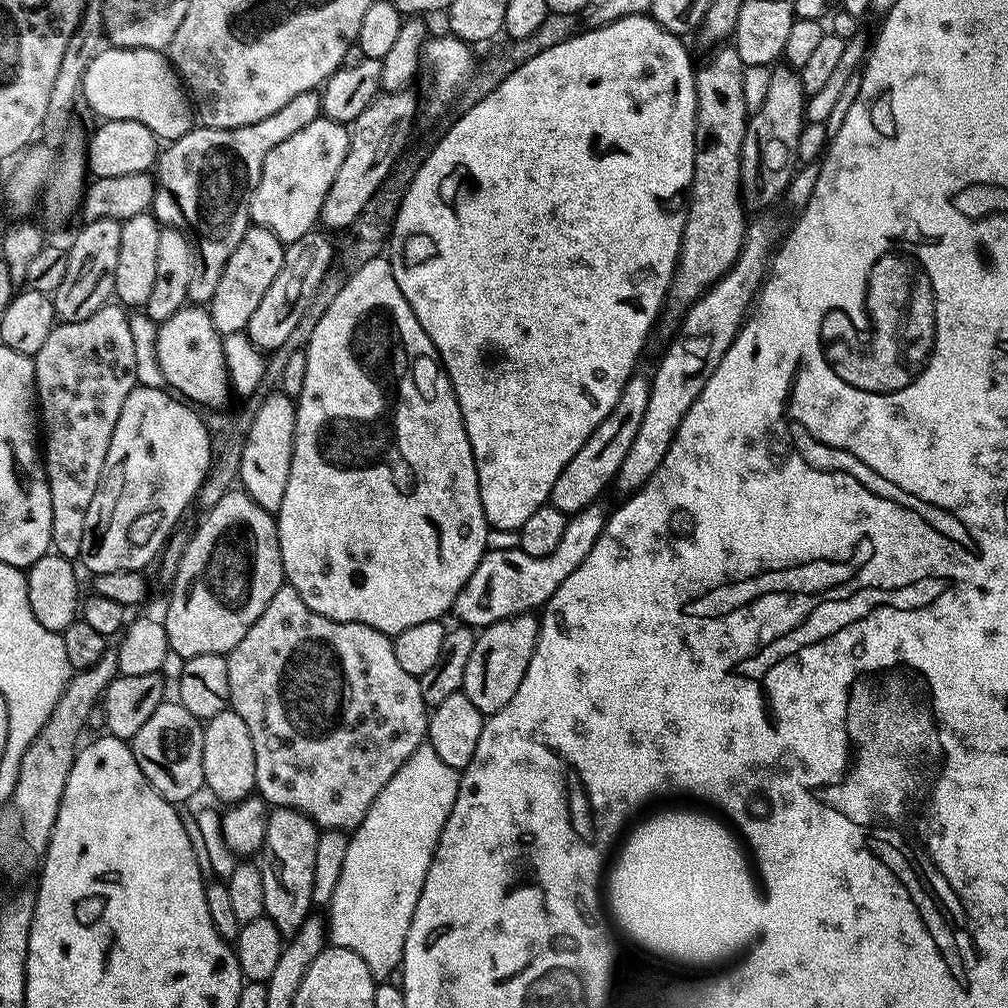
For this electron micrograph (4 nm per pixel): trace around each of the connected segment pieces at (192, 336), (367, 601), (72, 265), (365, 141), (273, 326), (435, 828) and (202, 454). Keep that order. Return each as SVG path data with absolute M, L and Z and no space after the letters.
M185 306L155 329L160 369L167 387L193 405L220 404L230 396L228 367L224 361L222 334L214 326L212 313L204 306Z
M383 255L371 258L362 270L358 270L339 291L338 298L314 329L306 349L306 382L302 382L300 395L295 397L296 425L292 443L290 478L286 478L286 494L282 494L282 506L275 513L276 529L280 539L280 553L284 567L284 579L298 590L302 602L312 612L322 614L338 622L365 624L385 634L395 634L418 626L418 622L440 620L453 611L462 586L474 574L487 546L490 529L486 514L482 510L482 498L478 486L478 470L466 434L464 419L456 401L448 373L444 371L436 348L430 342L426 330L418 322L410 302L398 290L394 282L391 259Z
M90 220L83 226L85 228L73 238L68 248L66 274L58 285L58 290L51 293L54 310L63 322L82 322L82 318L90 318L94 310L109 303L114 296L114 274L118 274L121 221Z
M412 90L384 92L352 121L346 158L334 178L334 186L330 186L330 194L326 194L326 202L322 202L319 223L325 224L325 229L347 230L366 210L367 204L377 198L376 191L393 175L398 161L405 155L404 147L412 136L416 111L421 111L421 108L417 93L415 96Z
M313 230L285 247L282 270L278 270L278 278L270 282L270 290L266 290L262 302L258 302L254 314L250 314L246 329L250 342L254 342L254 346L261 352L272 353L289 337L294 326L301 321L306 306L310 305L318 284L327 274L327 268L331 266L334 255L334 243L332 244L330 237L323 234L328 235L323 231Z
M427 742L420 744L418 750L414 750L402 766L398 766L394 778L382 786L382 794L378 794L370 810L366 810L364 821L348 837L342 875L338 878L338 886L334 886L332 903L326 908L326 936L335 947L354 950L354 954L366 962L372 979L377 982L387 981L395 972L397 975L403 965L406 934L410 930L430 862L446 826L446 818L450 818L454 798L458 798L460 778L461 773L454 766L446 766L446 762L434 754Z
M137 383L135 388L130 390L130 395L126 397L126 402L122 405L122 414L118 414L118 422L114 426L114 434L110 438L110 450L106 450L106 466L102 470L102 478L98 482L98 490L94 494L94 502L90 502L90 510L86 514L86 534L82 538L82 550L80 556L86 567L92 574L101 576L107 572L138 572L147 569L147 564L152 559L161 555L162 549L168 542L168 537L173 535L176 523L180 520L180 515L193 507L194 501L199 494L199 488L203 480L207 478L211 471L214 459L214 444L212 446L212 436L208 433L208 428L204 425L204 420L196 412L197 409L191 403L177 398L171 391L163 387L151 388L145 384Z

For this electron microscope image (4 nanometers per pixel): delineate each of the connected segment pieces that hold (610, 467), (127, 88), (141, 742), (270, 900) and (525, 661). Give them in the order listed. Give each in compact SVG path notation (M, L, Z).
M633 374L626 382L614 410L602 418L602 422L586 438L586 442L566 462L562 474L558 474L558 482L554 482L550 497L551 507L565 514L575 514L586 506L599 501L600 496L615 481L622 462L626 462L626 454L630 454L630 446L634 446L634 437L642 426L642 418L646 418L646 404L650 402L652 381L647 375Z
M105 47L96 53L95 58L84 75L82 100L89 104L104 120L133 120L142 122L144 128L152 131L153 137L171 142L182 138L194 126L194 109L192 101L184 87L171 60L163 51L154 48L117 48Z
M165 702L158 706L158 710L154 710L154 714L150 714L150 719L142 725L142 730L138 730L138 734L130 741L134 758L142 774L146 774L150 786L154 786L154 790L158 790L162 798L166 798L174 805L183 805L183 800L190 799L199 788L205 787L202 770L202 738L204 735L204 724L194 714L190 714L190 710L183 708L179 702L172 702L172 704Z
M273 807L268 812L268 825L264 842L266 852L272 855L272 864L276 872L268 864L259 865L262 874L262 894L266 894L264 915L269 916L278 926L285 938L293 934L308 921L313 911L312 891L314 890L314 850L318 850L318 838L321 829L306 814L295 812L293 808Z
M532 614L511 616L505 620L499 620L477 635L476 645L470 654L470 662L466 662L466 674L464 675L462 690L466 694L466 698L470 698L470 702L474 702L474 706L478 706L480 712L491 714L502 710L502 706L506 706L506 702L510 702L510 698L514 698L518 686L522 686L522 678L530 666L530 658L534 654L539 637L540 621Z

